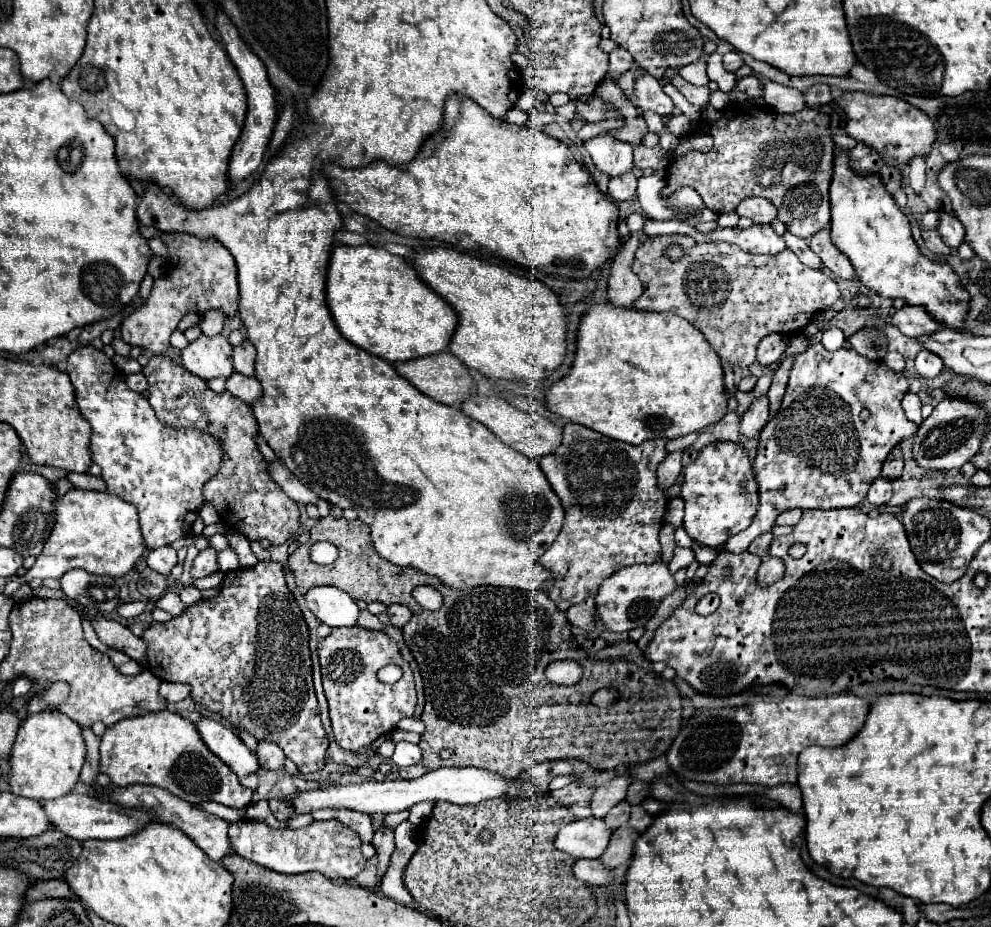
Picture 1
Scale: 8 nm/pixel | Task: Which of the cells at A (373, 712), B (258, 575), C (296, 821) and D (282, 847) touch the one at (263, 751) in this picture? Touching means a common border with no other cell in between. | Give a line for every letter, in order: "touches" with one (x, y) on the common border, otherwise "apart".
A: apart
B: touches (276, 745)
C: apart
D: apart

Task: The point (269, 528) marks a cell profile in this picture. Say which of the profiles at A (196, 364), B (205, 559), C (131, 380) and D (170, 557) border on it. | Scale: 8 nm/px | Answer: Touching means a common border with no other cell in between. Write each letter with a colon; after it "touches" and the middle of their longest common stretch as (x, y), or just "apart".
A: touches (193, 374)
B: apart
C: touches (146, 379)
D: apart

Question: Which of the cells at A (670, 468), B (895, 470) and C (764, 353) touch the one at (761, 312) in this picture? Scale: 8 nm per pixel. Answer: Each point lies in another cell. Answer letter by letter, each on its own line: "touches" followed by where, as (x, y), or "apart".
A: apart
B: apart
C: touches (767, 335)

